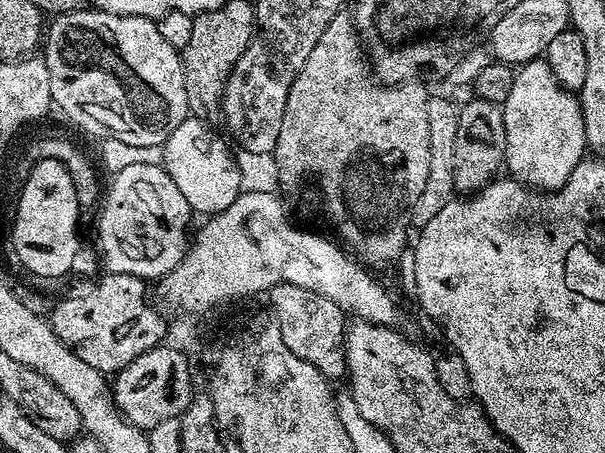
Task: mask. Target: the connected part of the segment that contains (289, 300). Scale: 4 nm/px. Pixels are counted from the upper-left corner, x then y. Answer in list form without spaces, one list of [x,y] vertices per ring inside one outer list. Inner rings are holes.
[[[279,284],[269,293],[273,319],[281,330],[281,338],[285,338],[285,346],[297,354],[297,358],[305,358],[309,366],[317,366],[322,376],[332,382],[341,381],[347,375],[347,355],[345,340],[349,327],[348,317],[343,309],[338,308],[329,298],[317,294],[313,290],[305,290],[305,286]]]

